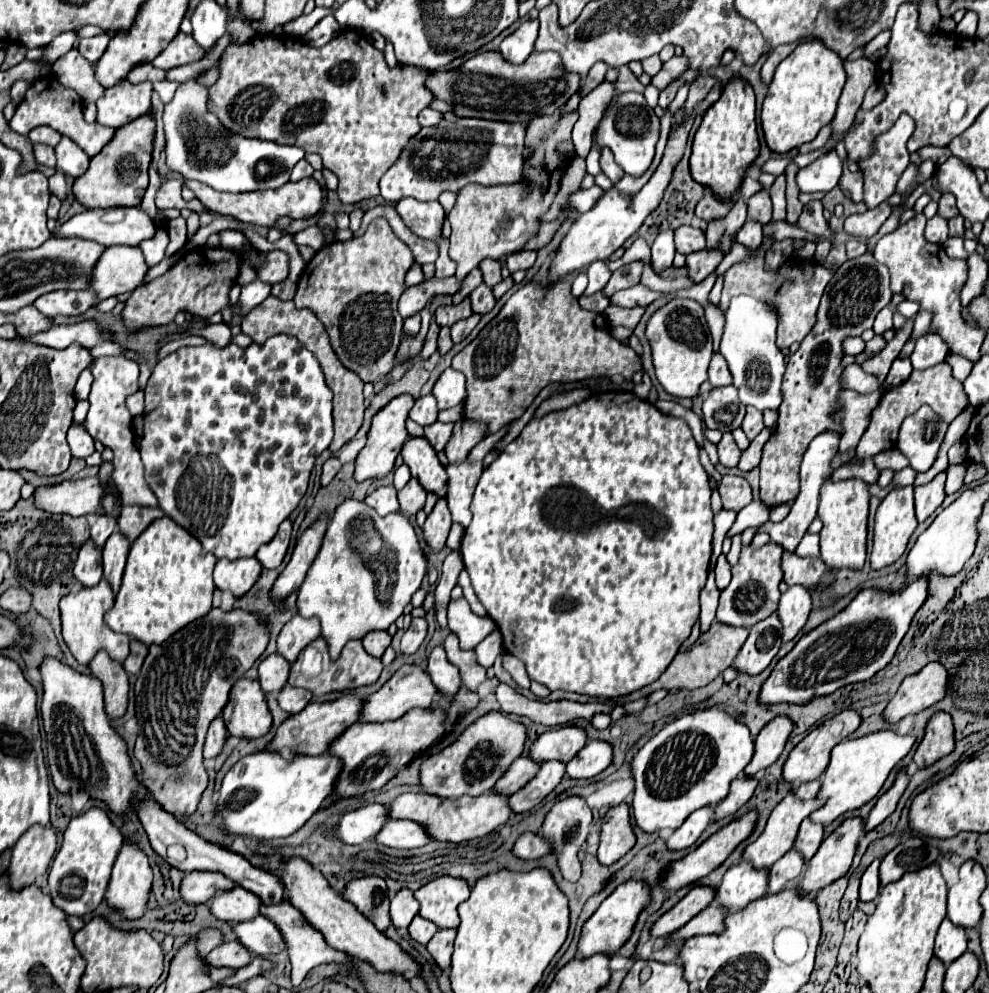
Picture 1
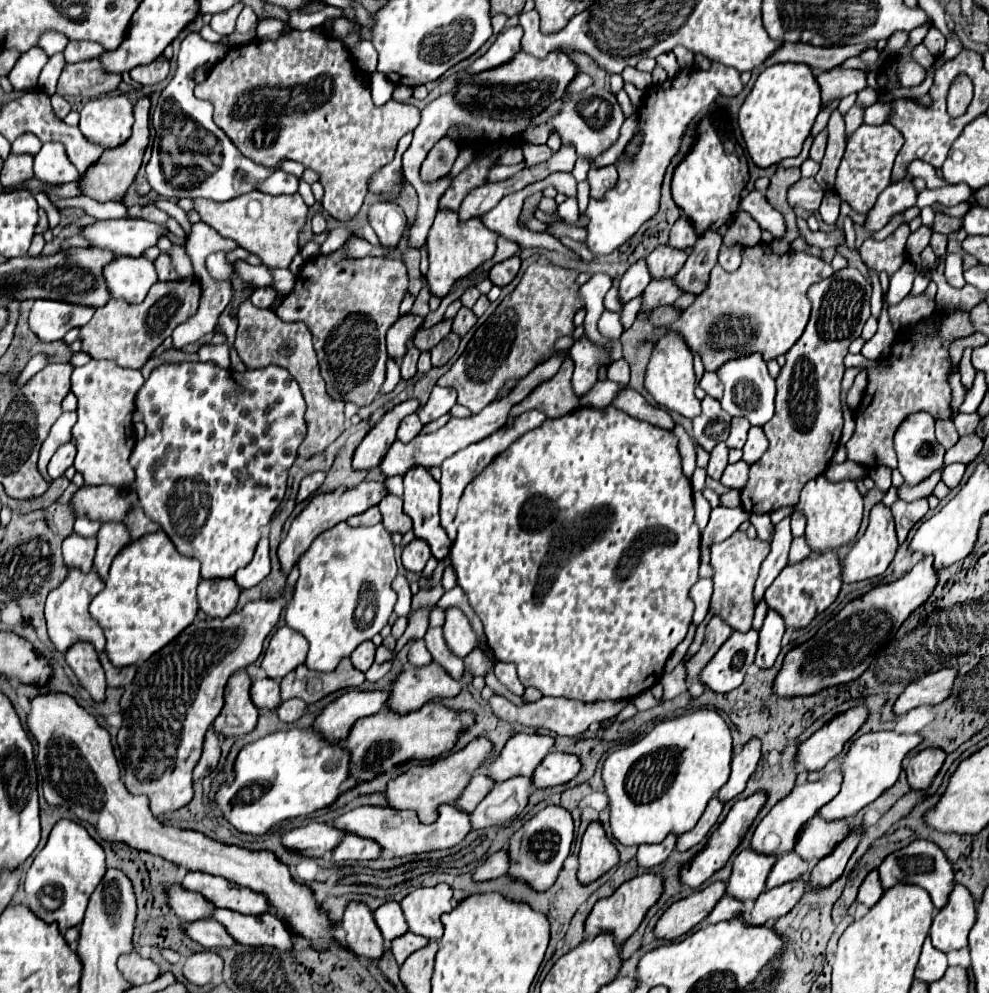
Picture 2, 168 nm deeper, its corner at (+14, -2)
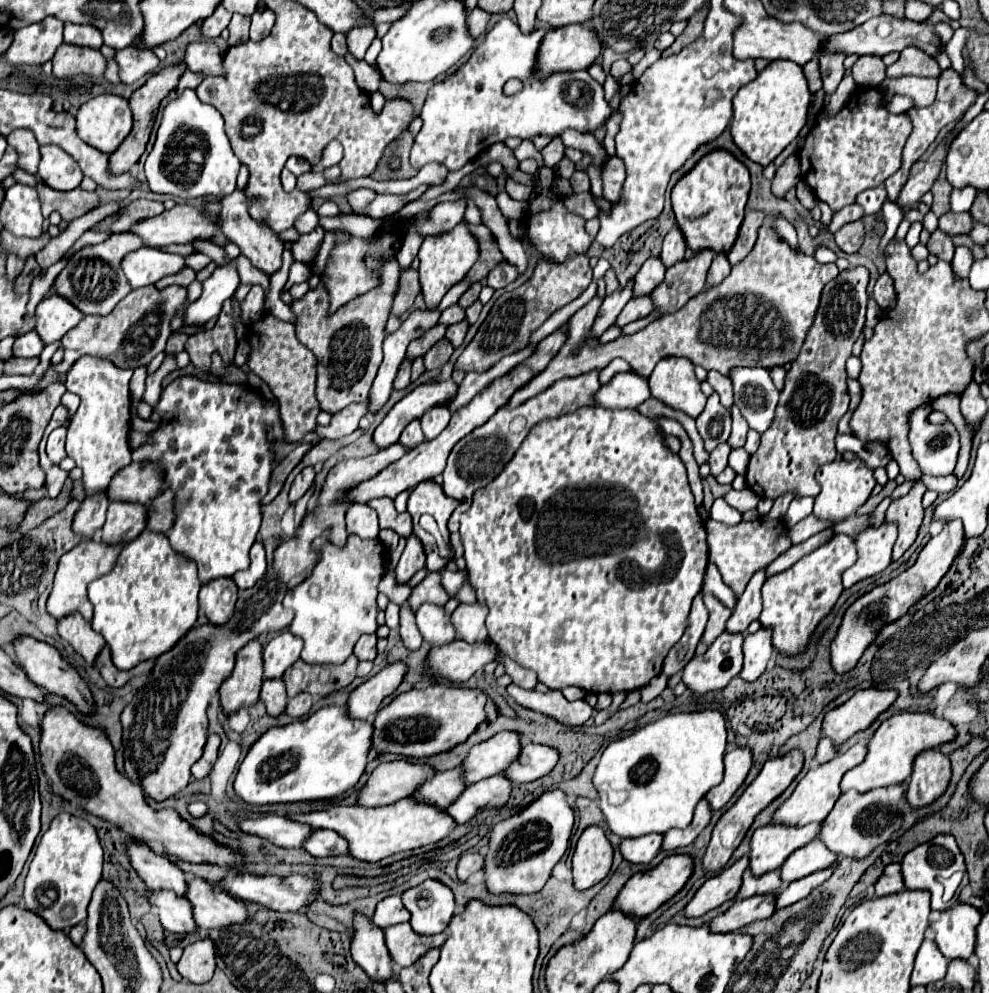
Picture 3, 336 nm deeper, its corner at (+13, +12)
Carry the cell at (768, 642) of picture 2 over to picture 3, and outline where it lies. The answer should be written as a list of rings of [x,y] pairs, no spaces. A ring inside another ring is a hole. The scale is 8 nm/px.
[[[759,629],[757,633],[747,633],[743,643],[743,671],[741,677],[745,681],[755,681],[767,667],[775,647],[771,645],[771,629]]]

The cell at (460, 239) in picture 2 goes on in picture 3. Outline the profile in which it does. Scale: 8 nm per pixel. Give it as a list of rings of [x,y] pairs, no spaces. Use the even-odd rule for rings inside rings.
[[[461,221],[455,229],[451,229],[451,233],[441,233],[439,237],[427,237],[419,251],[419,261],[421,261],[419,281],[427,309],[435,309],[441,297],[465,277],[465,273],[473,267],[477,259],[479,259],[479,241],[471,233],[467,221]]]

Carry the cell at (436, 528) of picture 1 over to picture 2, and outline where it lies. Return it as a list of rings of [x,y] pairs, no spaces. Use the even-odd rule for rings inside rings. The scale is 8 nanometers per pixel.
[[[414,539],[402,551],[402,565],[406,567],[406,571],[412,571],[412,573],[420,573],[428,563],[428,559],[430,559],[430,547],[426,547],[422,539]]]

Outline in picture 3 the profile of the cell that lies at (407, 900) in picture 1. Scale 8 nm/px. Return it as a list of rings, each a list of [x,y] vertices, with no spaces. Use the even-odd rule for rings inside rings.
[[[389,895],[389,897],[385,897],[383,901],[377,903],[377,909],[375,909],[375,915],[373,915],[371,921],[375,925],[379,925],[381,929],[387,929],[389,925],[407,923],[409,913],[407,913],[407,909],[403,909],[399,895]]]

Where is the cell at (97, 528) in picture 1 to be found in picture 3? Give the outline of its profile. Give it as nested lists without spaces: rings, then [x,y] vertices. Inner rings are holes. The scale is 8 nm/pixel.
[[[81,357],[71,365],[71,371],[67,371],[67,389],[81,397],[81,405],[67,427],[67,455],[83,469],[87,495],[105,491],[115,471],[131,463],[131,375],[133,369],[119,369],[105,357]]]

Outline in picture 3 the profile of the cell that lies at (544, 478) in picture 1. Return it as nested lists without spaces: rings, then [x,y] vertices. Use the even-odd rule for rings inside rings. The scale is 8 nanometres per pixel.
[[[597,405],[583,407],[573,413],[565,413],[563,417],[533,425],[523,445],[515,451],[515,457],[511,457],[511,461],[505,465],[503,473],[499,473],[499,477],[495,477],[495,481],[491,481],[487,487],[475,491],[467,513],[461,517],[459,535],[465,547],[463,557],[467,561],[469,583],[477,593],[477,601],[489,607],[487,631],[499,651],[519,665],[535,671],[539,681],[549,689],[575,686],[589,693],[629,693],[645,687],[653,677],[661,673],[665,655],[685,631],[691,601],[701,591],[709,557],[705,525],[697,513],[685,465],[679,455],[665,445],[665,435],[661,433],[659,423],[641,415],[637,409],[603,409]],[[557,629],[563,631],[559,639],[555,635]]]

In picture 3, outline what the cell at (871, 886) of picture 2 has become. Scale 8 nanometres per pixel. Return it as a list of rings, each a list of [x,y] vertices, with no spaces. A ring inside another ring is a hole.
[[[889,863],[875,883],[875,895],[877,897],[891,895],[891,893],[901,891],[901,889],[903,889],[903,877],[901,877],[899,863]]]

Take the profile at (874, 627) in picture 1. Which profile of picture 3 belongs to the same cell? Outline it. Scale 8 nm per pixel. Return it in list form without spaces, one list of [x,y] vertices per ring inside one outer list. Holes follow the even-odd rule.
[[[955,519],[955,521],[945,523],[943,531],[939,535],[931,537],[927,541],[927,545],[921,549],[915,565],[911,565],[909,569],[899,573],[895,579],[887,581],[885,585],[871,589],[869,593],[859,597],[855,603],[851,603],[851,607],[843,615],[843,621],[841,621],[841,627],[837,629],[835,639],[831,641],[831,647],[829,647],[831,667],[835,669],[835,673],[851,671],[857,665],[857,661],[861,659],[861,655],[865,653],[865,649],[875,641],[877,633],[885,625],[903,617],[909,611],[909,607],[913,607],[921,597],[929,595],[937,587],[941,577],[947,573],[947,569],[951,567],[951,563],[957,557],[957,553],[961,551],[961,547],[963,547],[963,525],[961,525],[961,521]]]

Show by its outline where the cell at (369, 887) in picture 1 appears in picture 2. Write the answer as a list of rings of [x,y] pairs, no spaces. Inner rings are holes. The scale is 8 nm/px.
[[[350,903],[344,911],[342,927],[346,931],[346,947],[356,957],[380,961],[384,955],[384,939],[372,921],[372,913],[364,903]]]

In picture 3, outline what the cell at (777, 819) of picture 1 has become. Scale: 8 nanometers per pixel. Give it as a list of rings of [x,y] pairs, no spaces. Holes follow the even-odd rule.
[[[855,743],[851,749],[847,749],[843,755],[837,755],[829,763],[823,763],[817,769],[809,769],[807,775],[799,781],[799,785],[791,793],[791,797],[777,807],[777,811],[771,817],[771,823],[785,823],[785,825],[803,827],[807,823],[823,821],[827,817],[827,813],[833,809],[833,805],[839,799],[839,795],[841,795],[839,781],[841,781],[843,773],[847,769],[851,769],[853,765],[859,765],[863,761],[863,757],[865,757],[865,743]]]

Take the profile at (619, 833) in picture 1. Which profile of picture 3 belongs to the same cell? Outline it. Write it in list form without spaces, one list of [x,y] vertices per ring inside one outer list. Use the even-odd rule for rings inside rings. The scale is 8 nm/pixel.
[[[589,825],[573,853],[573,883],[577,889],[587,889],[599,883],[611,869],[613,845],[599,825]]]

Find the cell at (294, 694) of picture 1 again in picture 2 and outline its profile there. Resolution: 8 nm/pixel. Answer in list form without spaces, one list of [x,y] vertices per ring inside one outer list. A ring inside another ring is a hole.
[[[290,699],[290,701],[284,701],[280,703],[280,707],[276,709],[278,717],[284,721],[284,723],[294,723],[296,719],[302,717],[302,713],[306,711],[306,703],[302,699]]]

